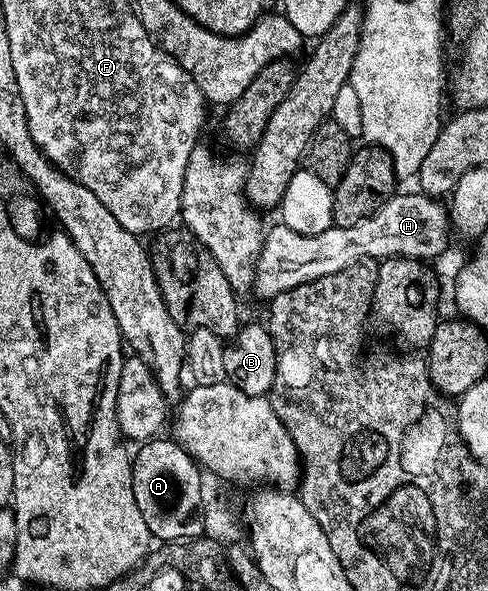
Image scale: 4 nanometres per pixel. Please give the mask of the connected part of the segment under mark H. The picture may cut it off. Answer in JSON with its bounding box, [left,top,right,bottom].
[252,193,451,301]

